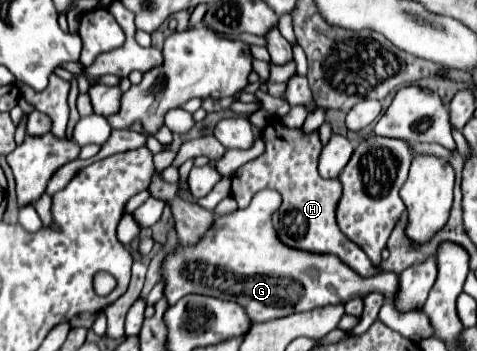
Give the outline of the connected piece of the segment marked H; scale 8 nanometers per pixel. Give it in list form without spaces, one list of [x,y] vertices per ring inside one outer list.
[[[271,118],[261,132],[261,140],[265,142],[265,152],[259,158],[243,164],[233,174],[231,194],[237,200],[239,208],[247,208],[251,198],[259,192],[259,188],[275,188],[283,196],[283,204],[273,216],[273,224],[277,228],[279,238],[287,246],[309,252],[335,254],[357,274],[365,278],[375,276],[379,268],[373,268],[365,252],[361,252],[361,248],[357,248],[357,244],[345,238],[345,234],[337,228],[335,208],[337,200],[341,198],[341,180],[339,178],[325,180],[317,172],[319,150],[323,148],[319,140],[319,130],[303,132],[303,128],[285,126],[281,118]]]

